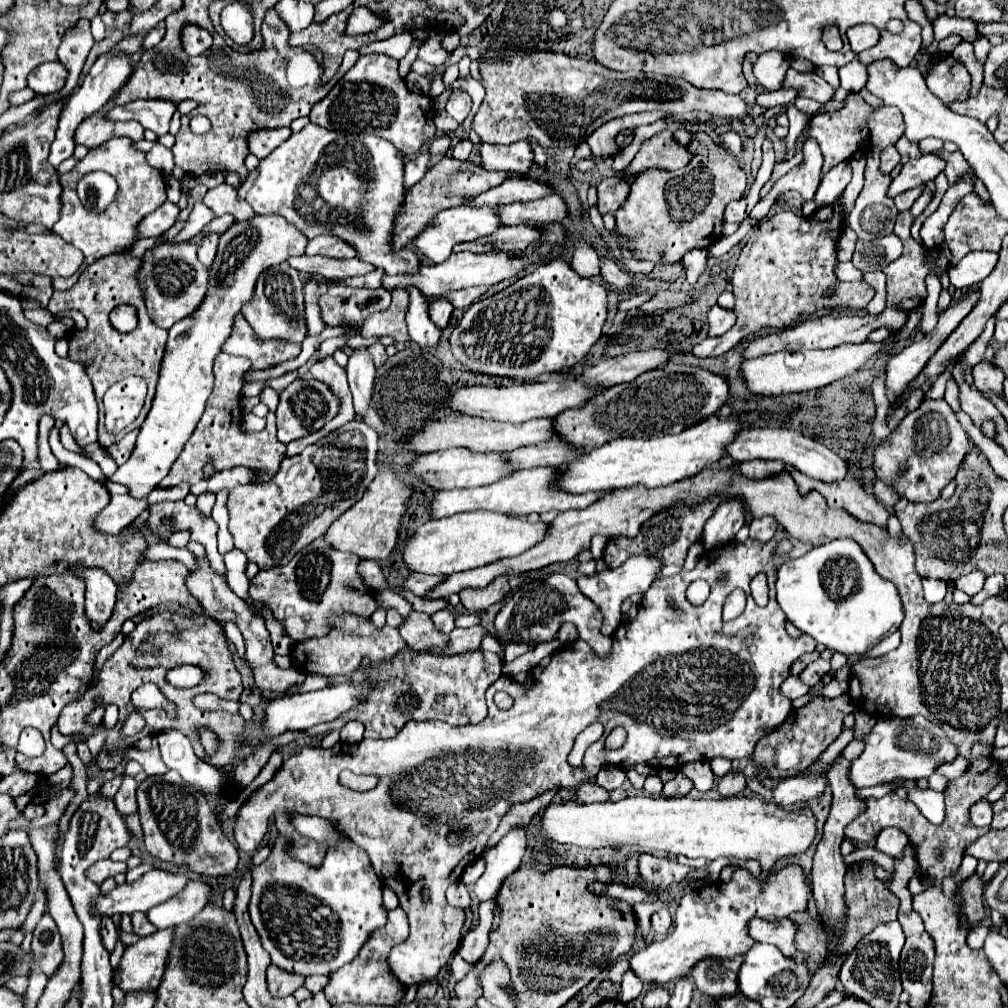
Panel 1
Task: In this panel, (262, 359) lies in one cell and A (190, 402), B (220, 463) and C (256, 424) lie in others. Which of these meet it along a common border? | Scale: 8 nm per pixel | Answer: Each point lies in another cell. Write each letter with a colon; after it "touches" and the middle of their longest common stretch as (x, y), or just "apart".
A: touches (229, 331)
B: touches (238, 355)
C: apart

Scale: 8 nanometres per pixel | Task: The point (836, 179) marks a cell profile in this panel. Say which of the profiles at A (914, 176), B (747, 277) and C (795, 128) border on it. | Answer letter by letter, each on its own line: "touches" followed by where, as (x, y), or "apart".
A: apart
B: touches (828, 205)
C: apart

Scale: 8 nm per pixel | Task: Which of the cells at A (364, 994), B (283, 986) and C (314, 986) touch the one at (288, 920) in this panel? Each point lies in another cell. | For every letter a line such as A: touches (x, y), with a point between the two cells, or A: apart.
A: touches (362, 945)
B: touches (288, 970)
C: touches (317, 974)

